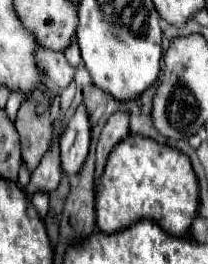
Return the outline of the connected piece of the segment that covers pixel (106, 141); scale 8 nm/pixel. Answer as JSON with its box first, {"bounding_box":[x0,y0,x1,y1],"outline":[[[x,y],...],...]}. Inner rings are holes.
{"bounding_box":[96,112,130,182],"outline":[[[114,112],[102,134],[100,134],[100,140],[98,140],[98,146],[96,146],[96,182],[100,180],[100,174],[104,170],[104,164],[106,164],[106,158],[110,154],[110,150],[120,142],[124,140],[126,136],[130,134],[130,114],[128,112]]]}

